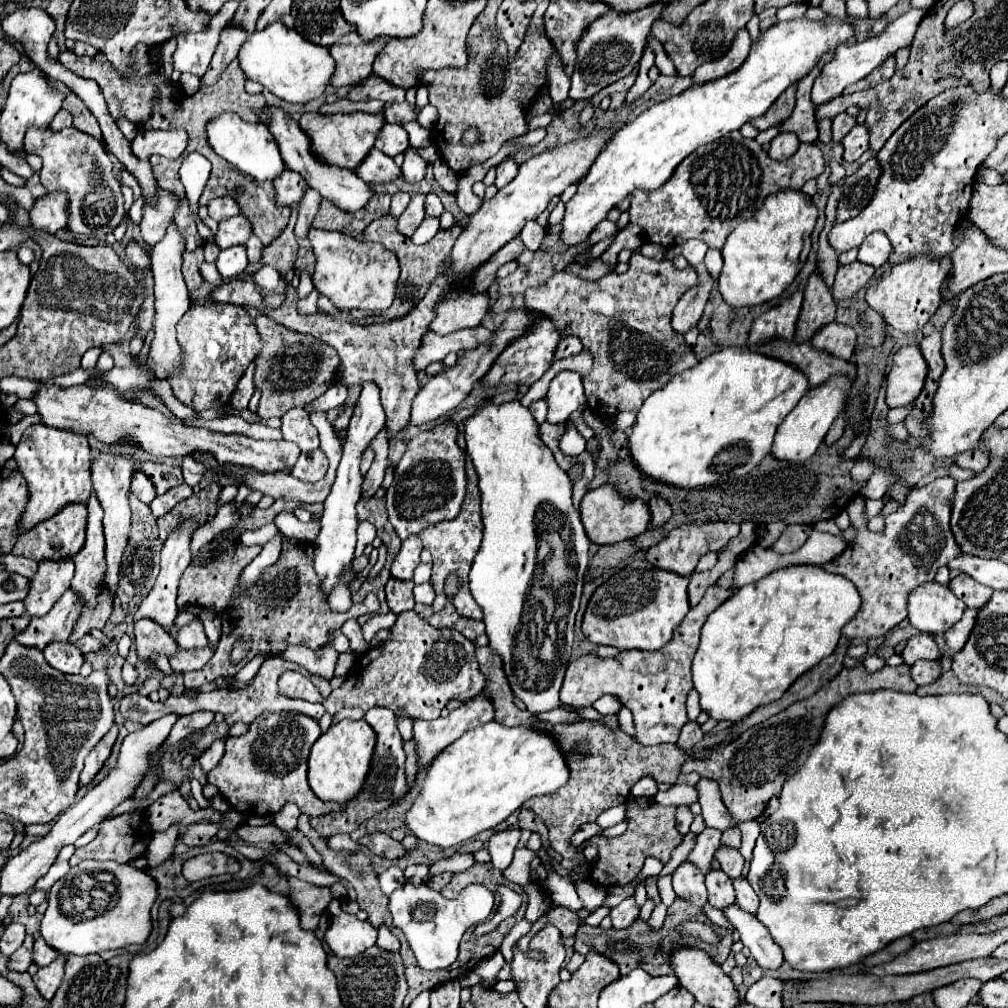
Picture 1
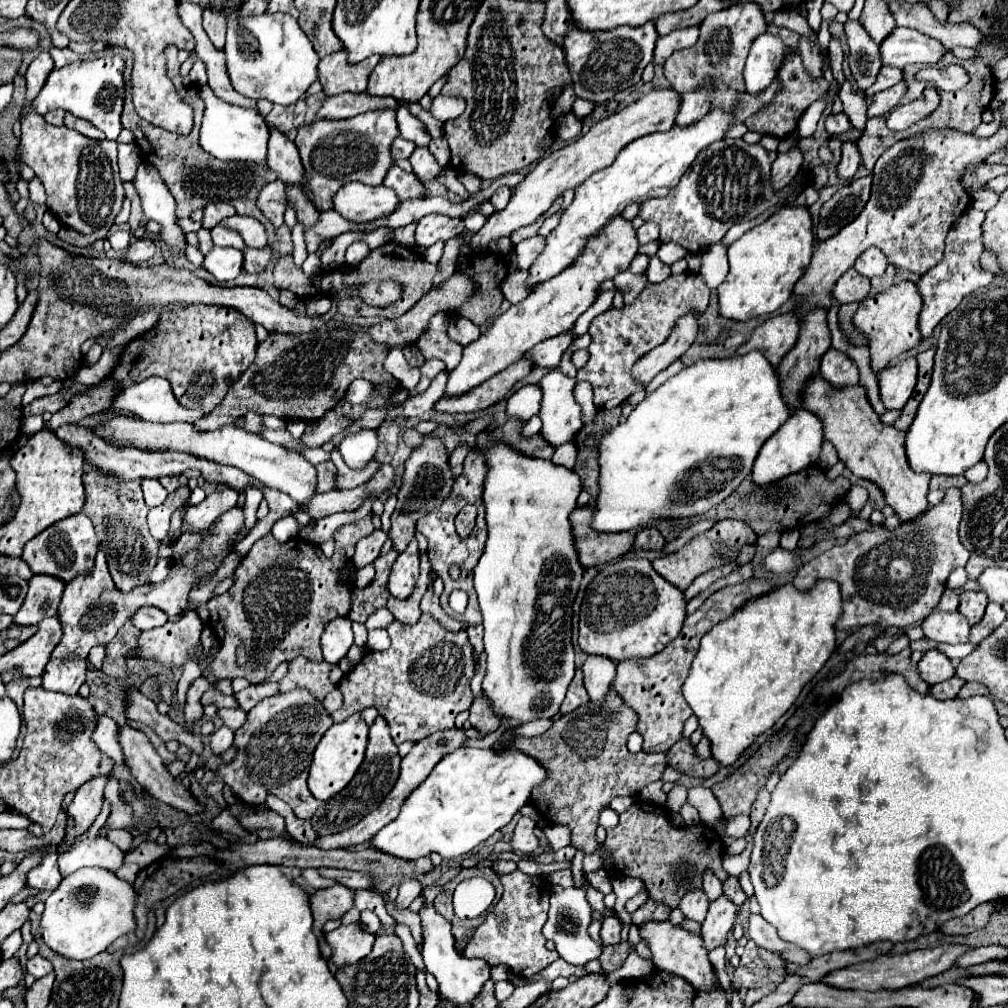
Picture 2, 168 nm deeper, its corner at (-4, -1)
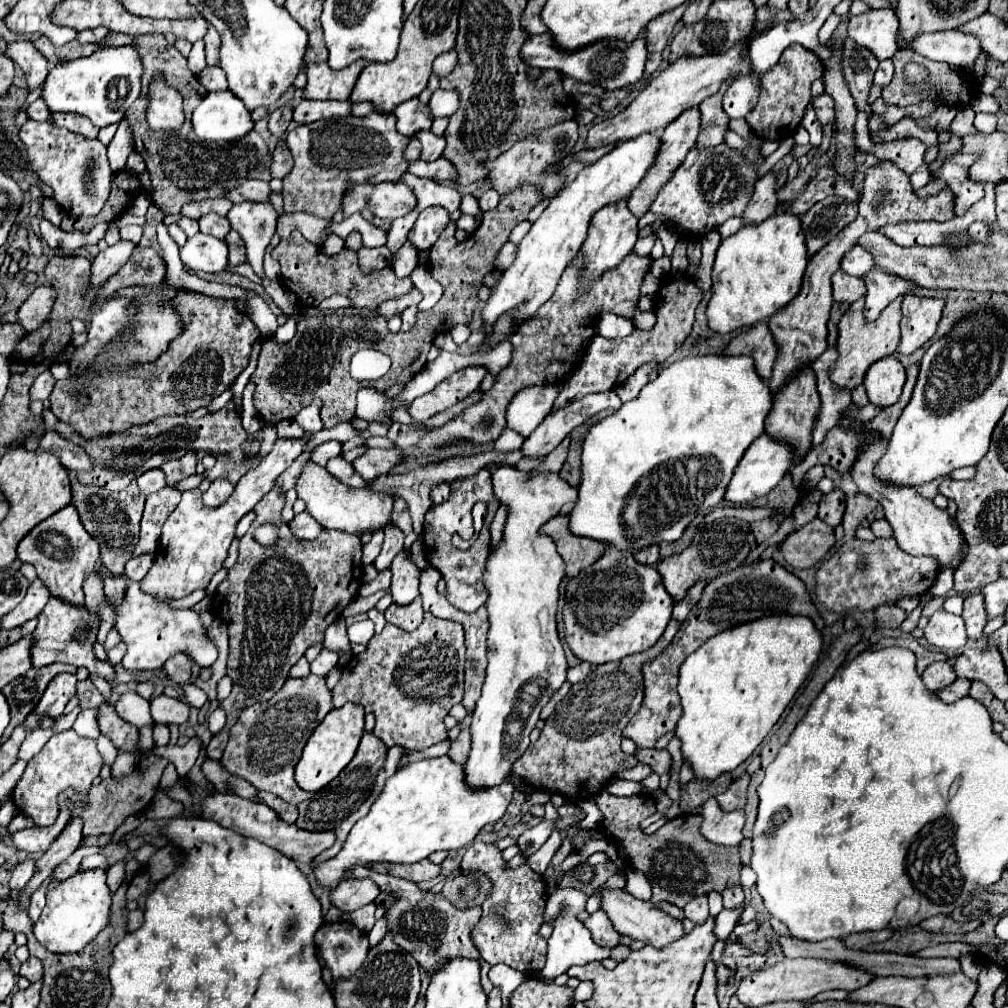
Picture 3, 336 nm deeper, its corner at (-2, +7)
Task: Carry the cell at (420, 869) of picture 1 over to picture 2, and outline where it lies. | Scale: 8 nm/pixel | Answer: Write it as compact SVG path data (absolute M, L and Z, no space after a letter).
M411 877L411 879L407 879L401 887L399 887L399 895L397 895L397 905L399 907L403 907L403 909L407 909L409 905L411 905L411 901L415 899L415 897L419 897L423 893L423 885L415 879L415 877Z

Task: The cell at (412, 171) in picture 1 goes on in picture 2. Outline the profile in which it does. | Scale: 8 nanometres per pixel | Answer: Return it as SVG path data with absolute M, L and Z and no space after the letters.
M417 147L409 157L409 161L413 165L413 173L417 175L417 179L421 179L421 183L435 179L437 173L441 171L441 167L437 165L435 157L429 153L427 147Z

